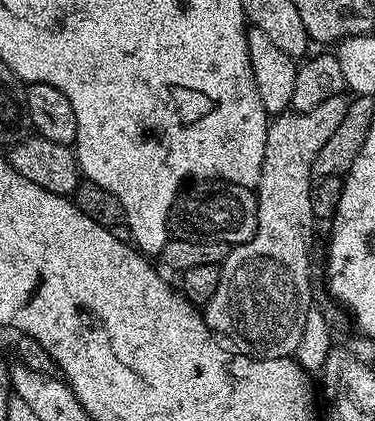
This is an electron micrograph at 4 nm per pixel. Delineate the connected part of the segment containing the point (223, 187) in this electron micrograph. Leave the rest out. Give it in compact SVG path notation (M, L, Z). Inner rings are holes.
M198 181L178 196L172 212L173 222L183 236L215 243L237 245L248 242L258 228L258 197L251 188L221 181Z

